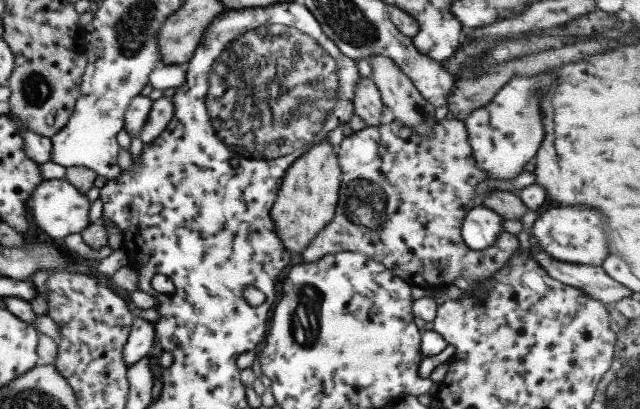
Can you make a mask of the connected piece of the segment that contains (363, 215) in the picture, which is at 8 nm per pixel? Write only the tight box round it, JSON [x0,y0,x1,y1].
[300,118,518,290]

